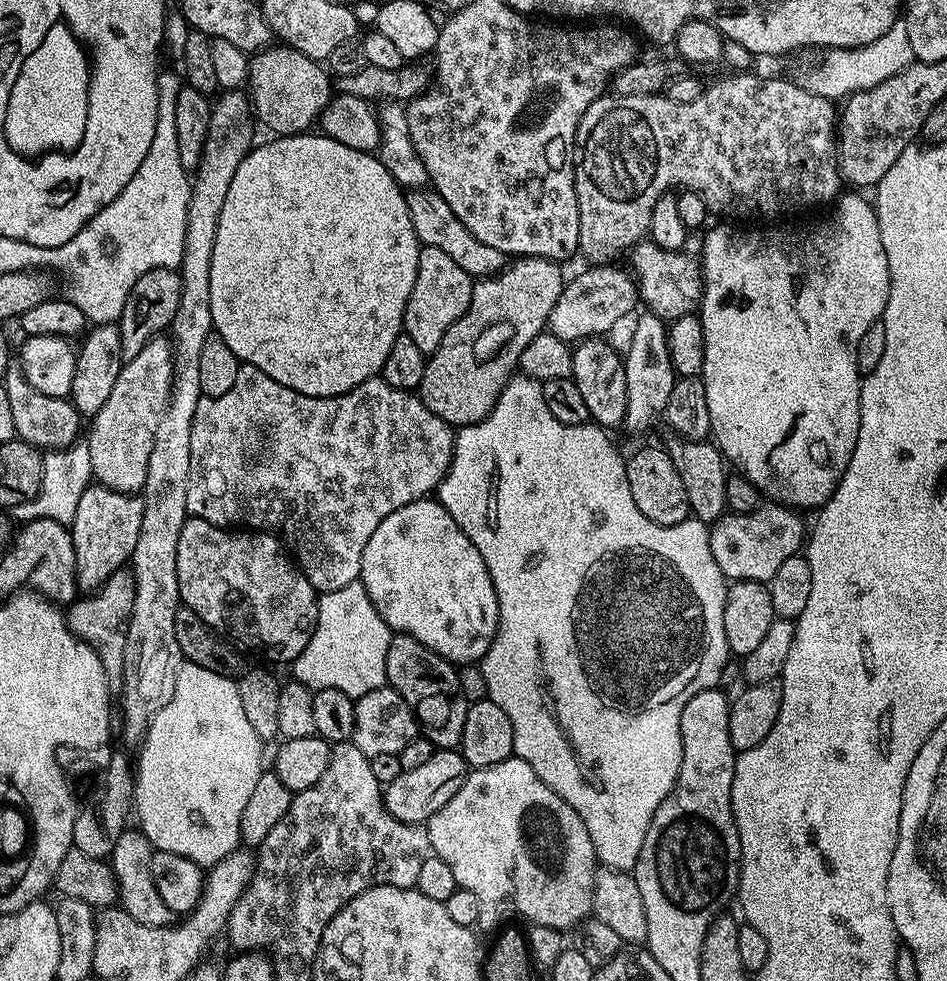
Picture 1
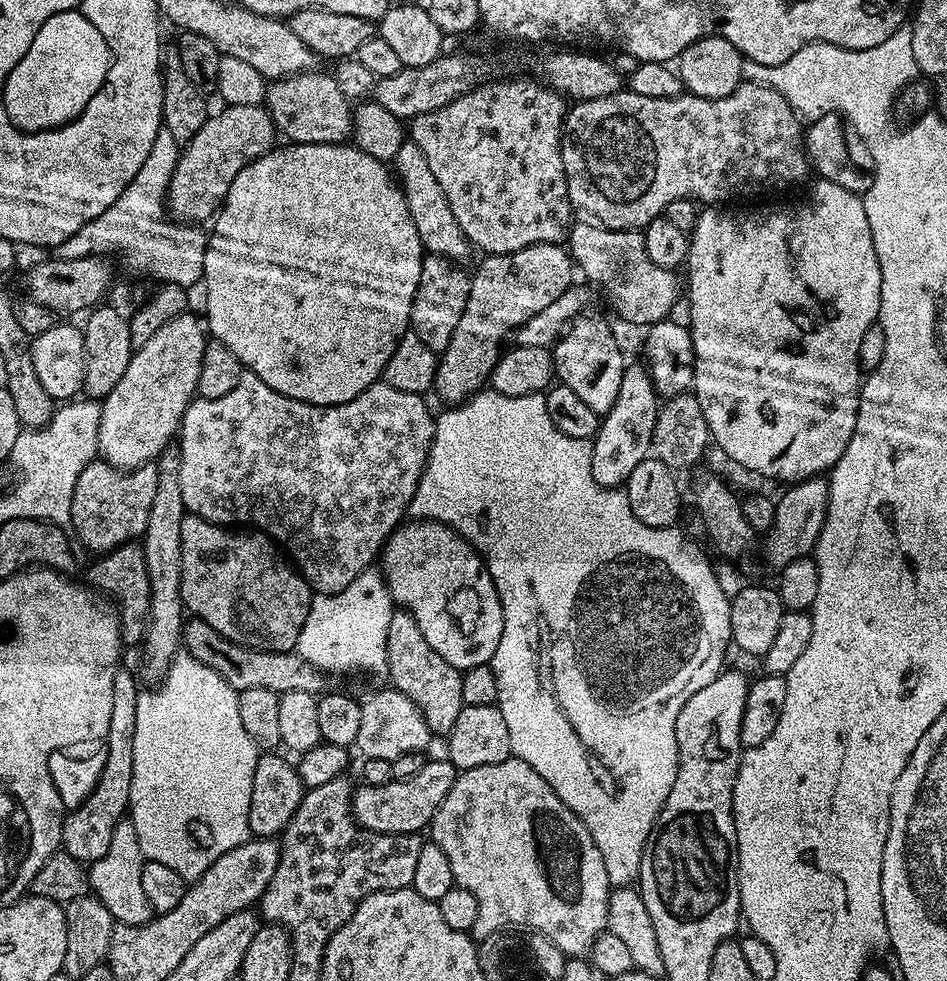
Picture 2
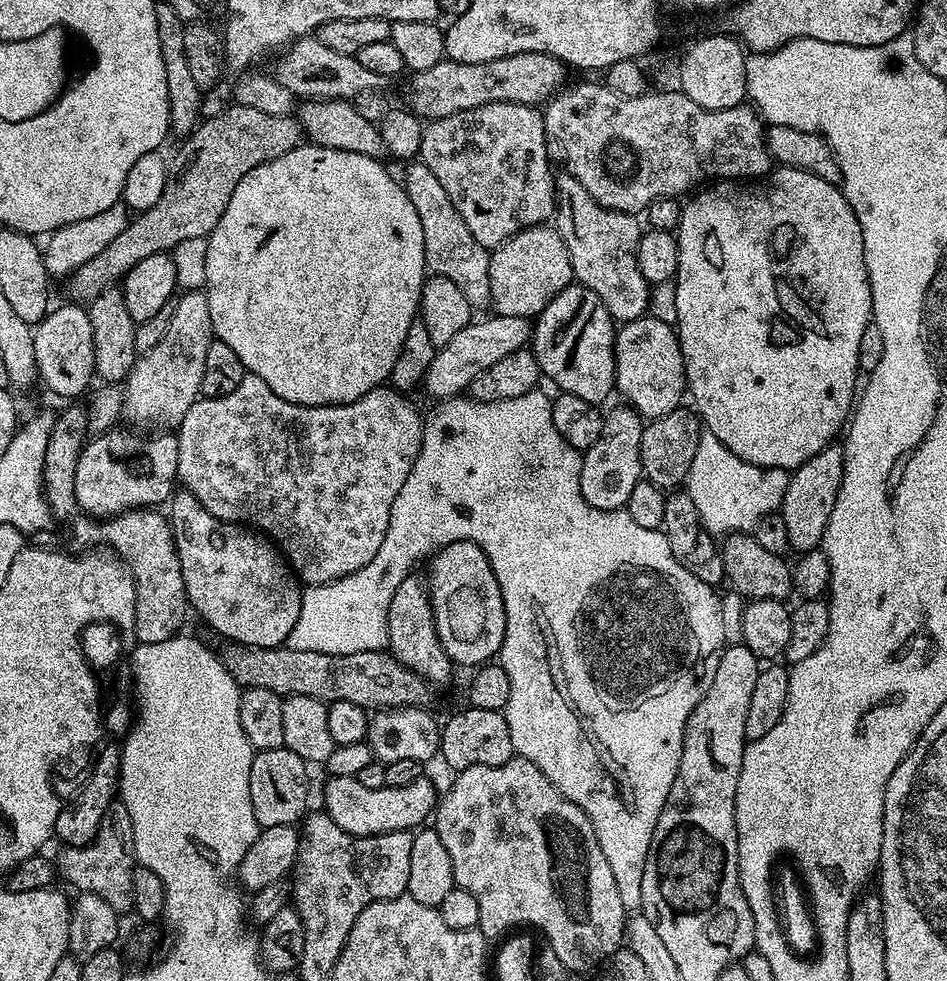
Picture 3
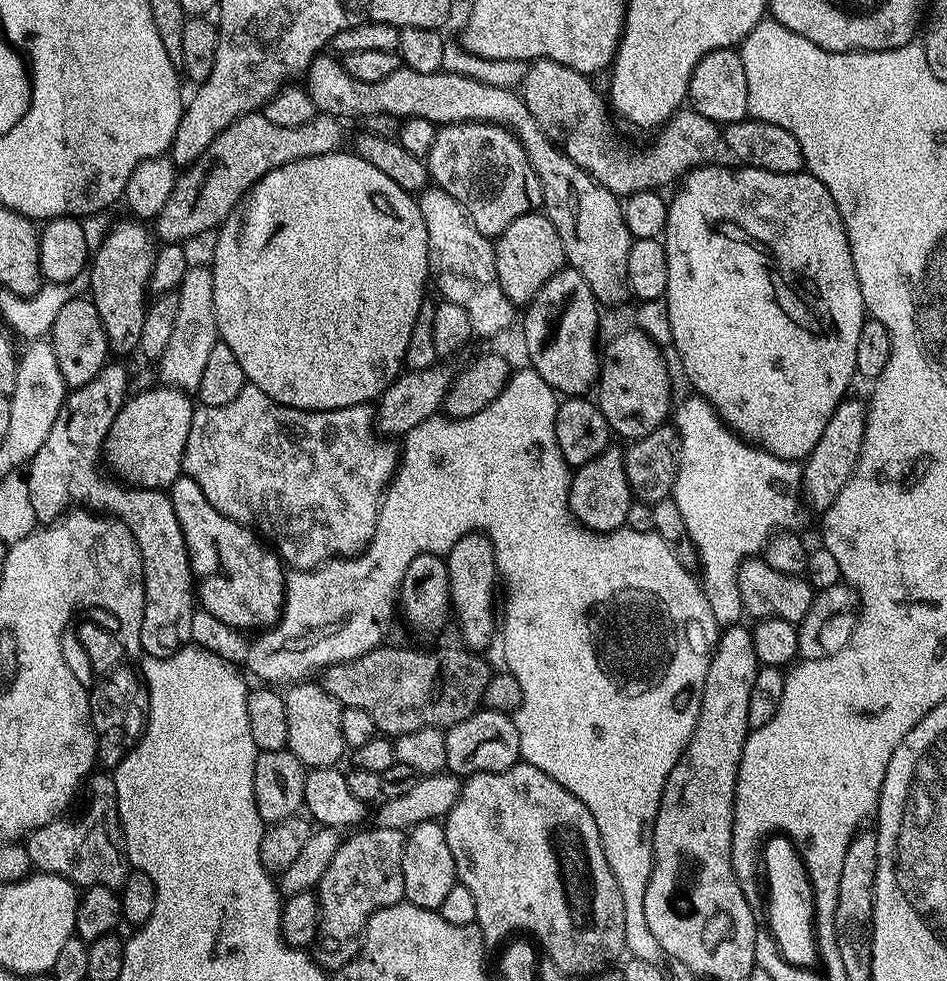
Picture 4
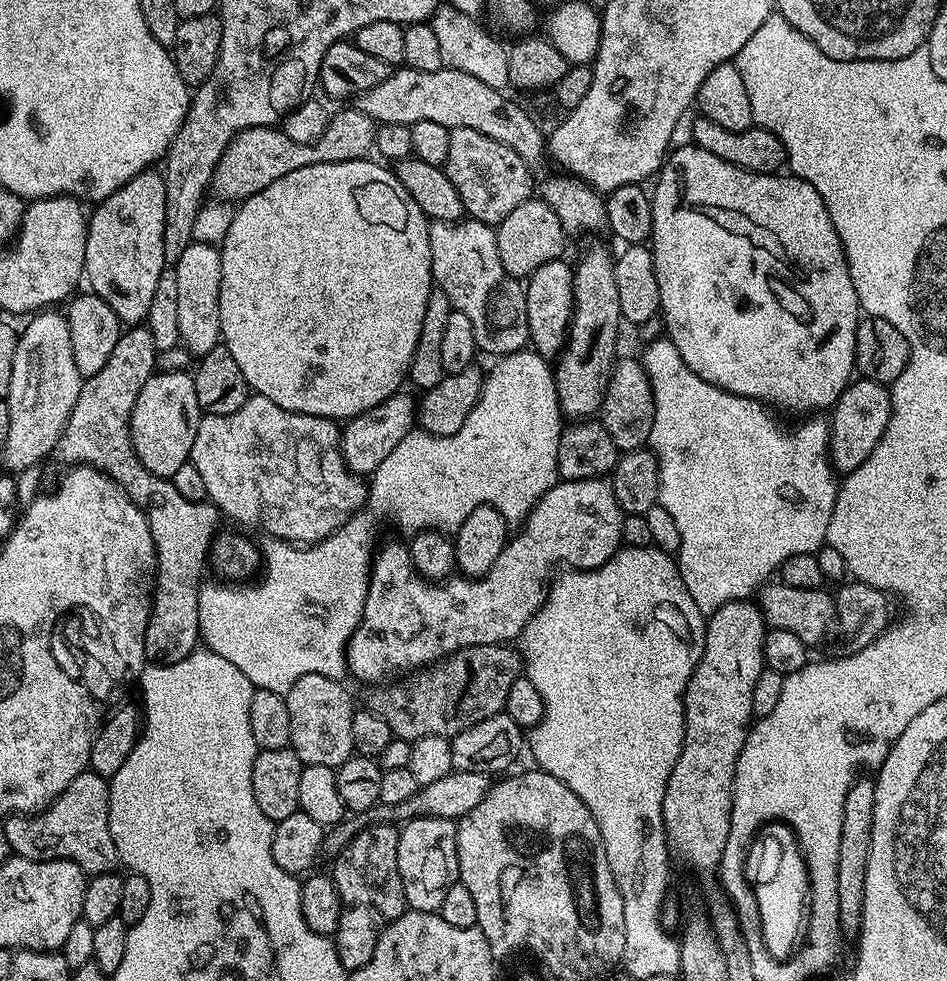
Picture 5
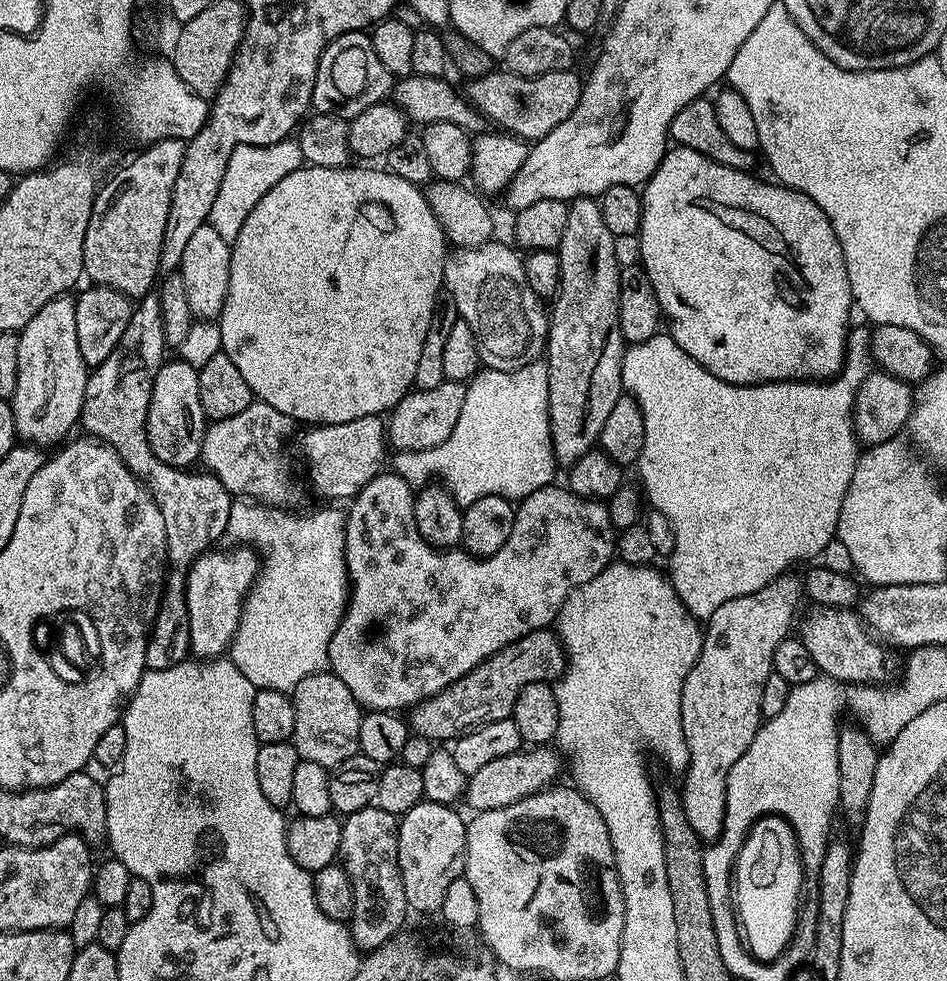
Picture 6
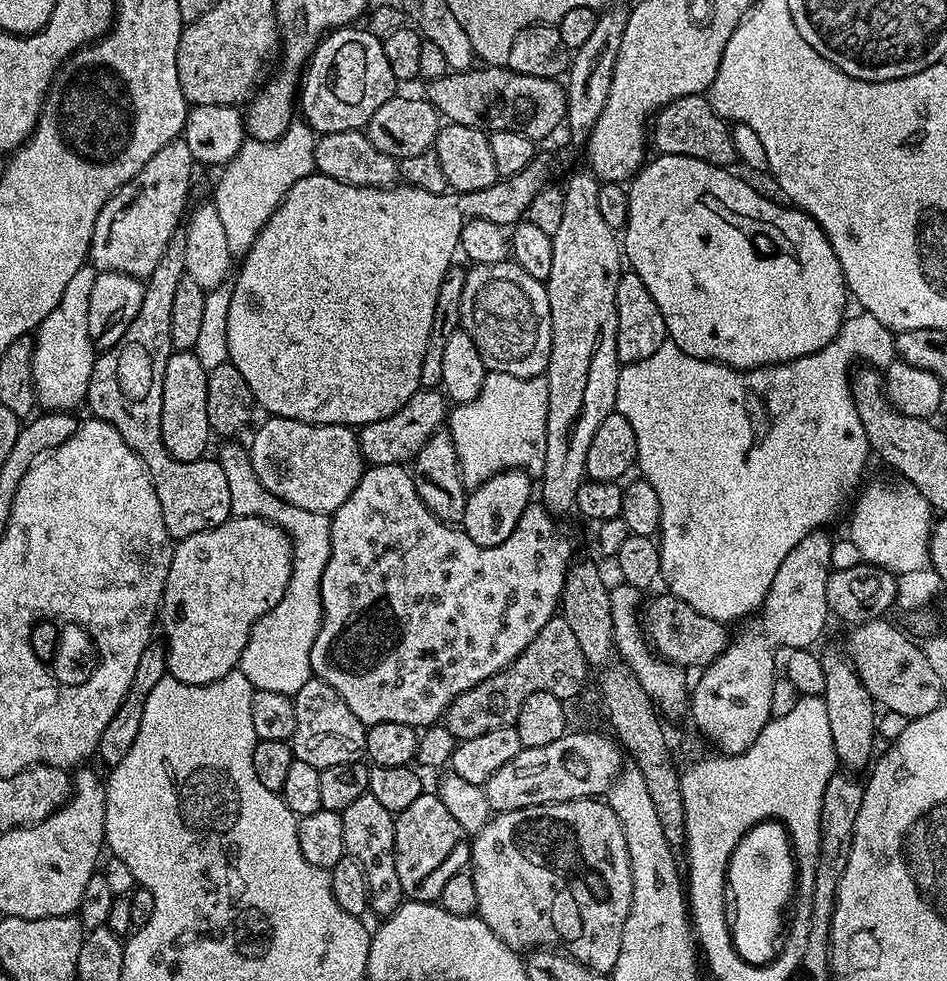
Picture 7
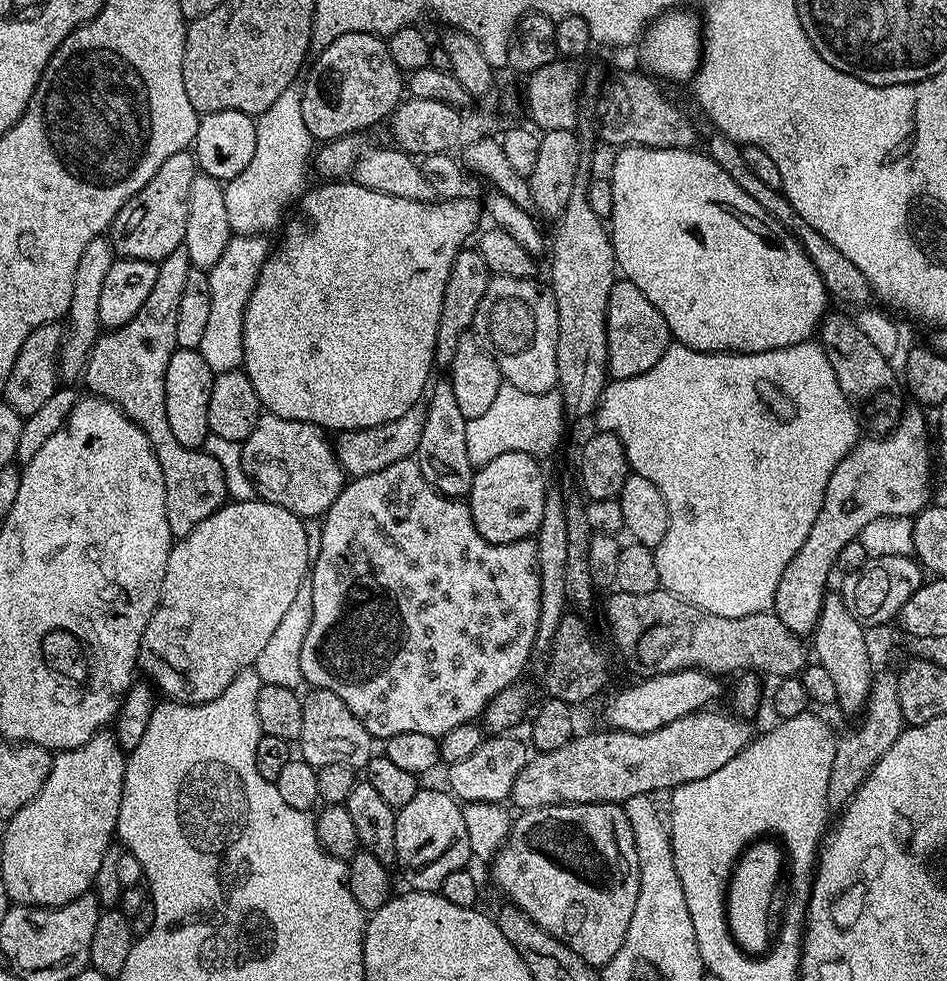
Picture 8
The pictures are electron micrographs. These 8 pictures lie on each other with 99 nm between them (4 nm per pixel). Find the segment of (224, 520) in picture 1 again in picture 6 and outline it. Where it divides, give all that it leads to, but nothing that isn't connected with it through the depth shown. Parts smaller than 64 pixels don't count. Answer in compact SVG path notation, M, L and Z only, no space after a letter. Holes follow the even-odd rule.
M253 402L239 414L211 421L205 427L200 460L233 497L258 500L261 504L295 505L292 503L296 500L296 484L284 453L284 443L291 438L292 428L294 421L282 410Z

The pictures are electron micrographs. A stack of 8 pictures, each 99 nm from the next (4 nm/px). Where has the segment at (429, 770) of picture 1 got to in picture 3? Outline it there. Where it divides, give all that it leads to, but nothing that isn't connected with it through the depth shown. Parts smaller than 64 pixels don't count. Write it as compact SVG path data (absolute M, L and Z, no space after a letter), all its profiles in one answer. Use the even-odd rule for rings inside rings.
M334 776L327 781L324 788L323 811L328 813L342 830L355 836L377 836L391 832L412 832L425 823L424 820L433 815L438 803L438 791L427 778L410 782L410 786L394 786L370 790L370 786L362 786L356 776Z

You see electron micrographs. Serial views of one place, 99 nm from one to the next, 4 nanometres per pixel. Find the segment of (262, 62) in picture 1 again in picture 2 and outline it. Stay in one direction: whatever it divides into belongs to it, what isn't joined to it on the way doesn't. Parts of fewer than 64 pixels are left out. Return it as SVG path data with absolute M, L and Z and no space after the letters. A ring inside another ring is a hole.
M321 70L283 76L268 84L264 104L272 116L277 133L294 144L342 144L352 134L353 105L342 94L335 75Z

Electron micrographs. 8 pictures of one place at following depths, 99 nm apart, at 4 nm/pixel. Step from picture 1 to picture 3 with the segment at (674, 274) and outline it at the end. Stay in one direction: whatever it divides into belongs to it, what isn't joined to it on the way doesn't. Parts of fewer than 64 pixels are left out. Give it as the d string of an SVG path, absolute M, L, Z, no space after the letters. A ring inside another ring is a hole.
M561 171L555 177L555 182L554 227L556 233L562 238L562 242L566 242L573 277L590 290L594 290L594 294L598 294L598 298L602 298L602 306L606 306L613 321L637 320L638 317L645 315L649 311L648 291L650 291L650 285L648 279L642 274L642 270L638 270L636 261L638 242L642 235L642 224L640 228L639 222L636 221L639 219L631 212L610 210L596 204L594 198L590 198L590 194L586 194L586 186L582 186L582 182L578 182L578 178L574 178L569 172Z

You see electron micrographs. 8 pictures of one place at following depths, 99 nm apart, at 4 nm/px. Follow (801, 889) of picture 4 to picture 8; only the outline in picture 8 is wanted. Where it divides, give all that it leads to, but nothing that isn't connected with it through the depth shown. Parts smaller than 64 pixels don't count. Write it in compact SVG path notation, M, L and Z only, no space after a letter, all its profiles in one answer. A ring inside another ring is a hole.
M759 840L744 849L733 868L728 883L728 928L739 947L748 955L763 955L770 946L772 930L768 928L768 914L783 862L781 847L775 841Z

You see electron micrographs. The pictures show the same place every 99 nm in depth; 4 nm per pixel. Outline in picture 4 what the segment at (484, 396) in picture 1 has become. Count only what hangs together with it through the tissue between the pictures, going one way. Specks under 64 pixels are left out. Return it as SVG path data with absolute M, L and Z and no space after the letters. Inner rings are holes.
M543 211L527 212L522 218L514 218L502 234L495 237L496 269L498 282L510 298L510 302L517 306L526 306L554 278L554 274L565 267L564 247L558 230L554 230L554 222L544 215Z

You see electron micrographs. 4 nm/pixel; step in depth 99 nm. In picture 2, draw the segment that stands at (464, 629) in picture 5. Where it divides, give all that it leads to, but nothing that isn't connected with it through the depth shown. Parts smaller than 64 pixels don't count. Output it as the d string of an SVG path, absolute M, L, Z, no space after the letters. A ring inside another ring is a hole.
M629 363L624 370L622 387L618 390L618 402L608 412L603 413L600 429L592 440L594 482L598 482L603 488L627 485L630 474L634 474L634 466L649 459L661 403L662 397L656 392L647 367L643 363Z

